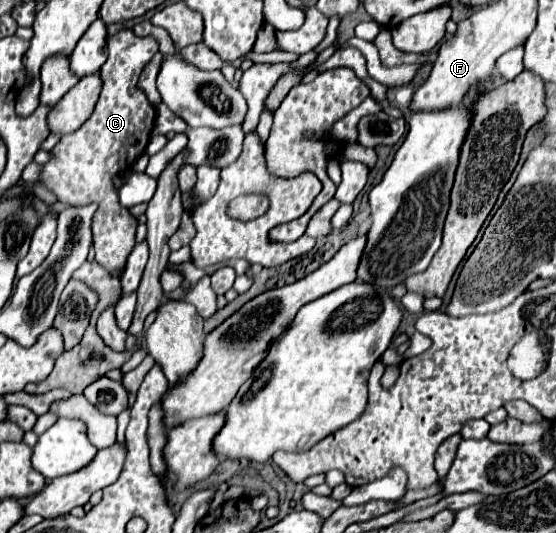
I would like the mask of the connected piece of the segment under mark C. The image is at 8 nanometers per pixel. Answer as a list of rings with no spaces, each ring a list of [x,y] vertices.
[[[121,29],[107,39],[107,61],[101,67],[103,89],[93,115],[69,135],[63,135],[51,151],[51,159],[41,167],[39,185],[47,187],[65,205],[97,203],[93,215],[95,259],[105,271],[121,271],[135,245],[137,219],[119,203],[113,179],[135,165],[145,151],[155,127],[155,107],[139,87],[139,75],[159,51],[153,37],[137,37],[131,29]]]

